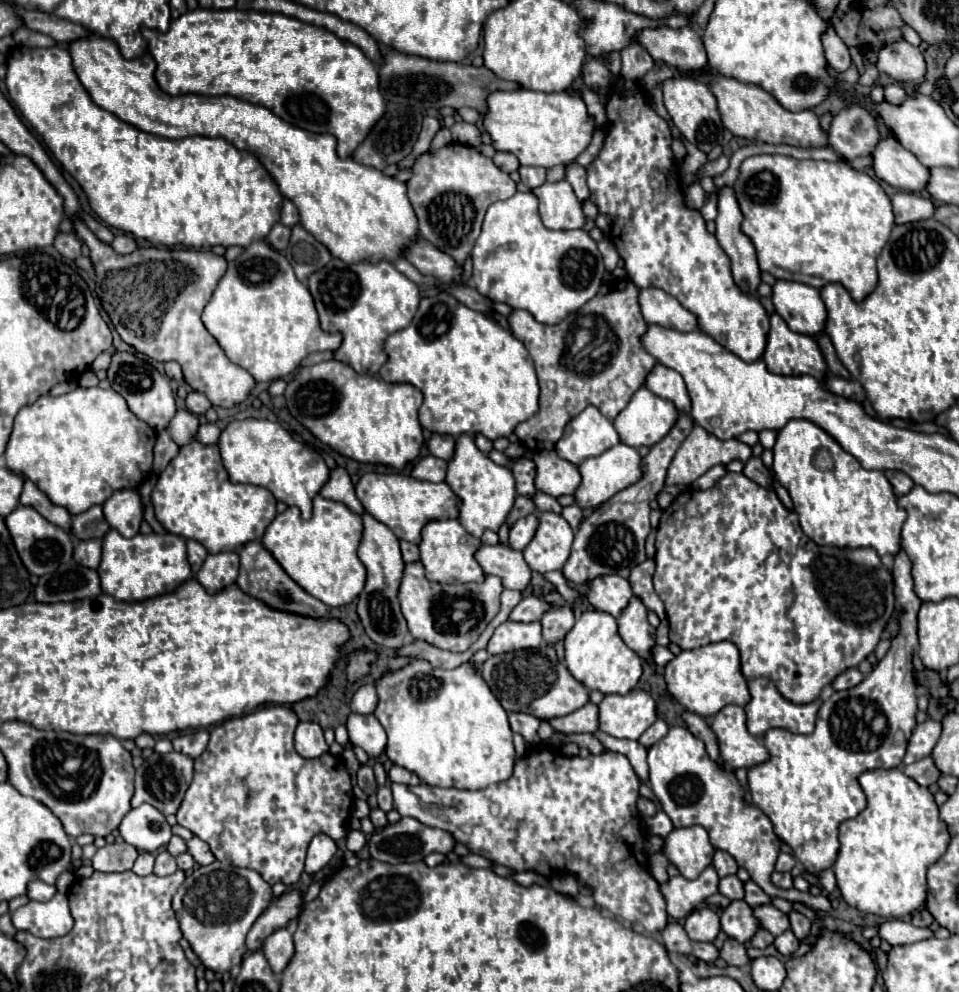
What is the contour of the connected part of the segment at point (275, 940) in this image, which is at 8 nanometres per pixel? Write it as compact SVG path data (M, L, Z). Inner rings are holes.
M278 929L274 931L262 947L274 975L280 975L284 971L284 967L288 965L288 961L294 955L294 943L292 943L292 933L288 929Z

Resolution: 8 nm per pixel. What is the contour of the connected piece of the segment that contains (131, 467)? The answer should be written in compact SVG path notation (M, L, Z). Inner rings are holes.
M76 387L66 395L60 397L46 395L40 397L34 405L22 407L16 415L14 431L8 441L4 459L8 469L36 483L36 487L44 491L54 505L66 507L70 515L78 515L92 505L102 505L116 489L138 487L152 471L154 443L156 431L130 411L126 399L118 395L114 389Z

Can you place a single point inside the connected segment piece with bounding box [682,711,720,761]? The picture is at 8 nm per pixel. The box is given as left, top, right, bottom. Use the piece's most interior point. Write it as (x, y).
(695, 723)

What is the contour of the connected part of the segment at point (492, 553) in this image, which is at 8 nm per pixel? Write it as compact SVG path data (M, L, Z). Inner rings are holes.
M482 545L476 553L476 561L486 575L502 579L504 589L524 591L530 585L532 569L522 557L522 551L504 545Z

